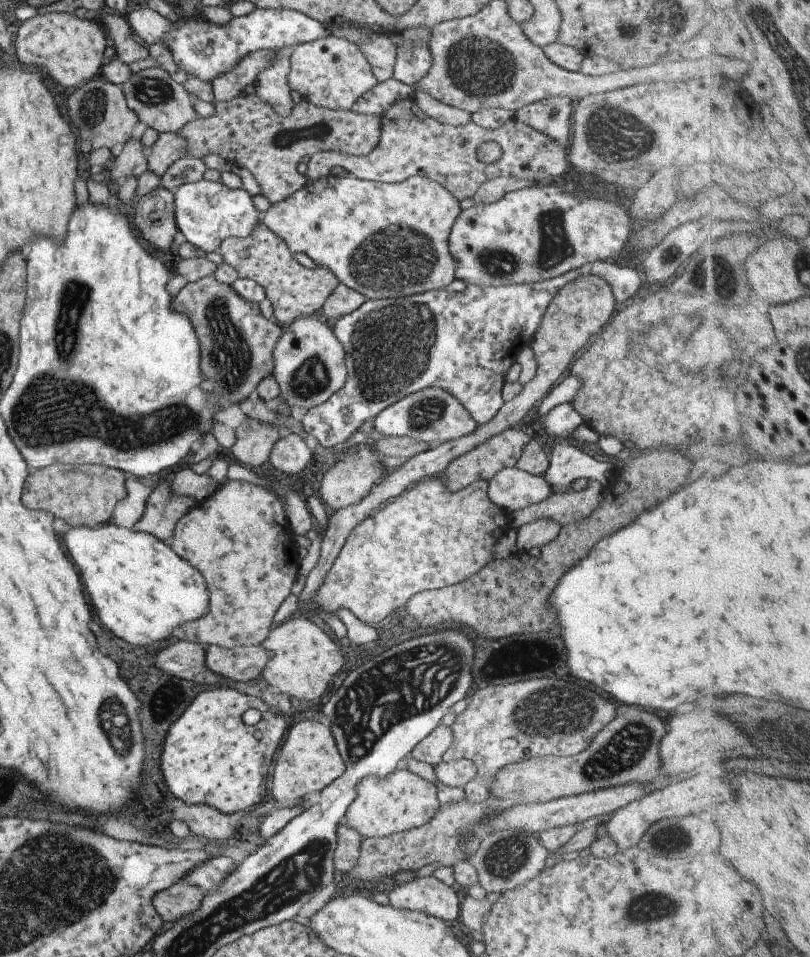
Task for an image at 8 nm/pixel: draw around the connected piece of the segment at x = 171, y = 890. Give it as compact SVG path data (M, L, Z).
M179 882L158 892L152 905L164 923L176 923L193 914L202 903L205 894L195 886Z

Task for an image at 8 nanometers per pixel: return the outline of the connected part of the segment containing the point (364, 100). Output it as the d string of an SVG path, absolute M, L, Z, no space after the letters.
M391 78L376 83L358 97L350 106L350 110L364 115L380 116L393 101L412 96L412 94L413 88Z

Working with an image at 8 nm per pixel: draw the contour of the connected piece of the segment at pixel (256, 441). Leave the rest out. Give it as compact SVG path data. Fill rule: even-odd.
M245 419L234 429L235 442L229 453L240 466L255 468L268 460L269 451L283 430L277 425Z

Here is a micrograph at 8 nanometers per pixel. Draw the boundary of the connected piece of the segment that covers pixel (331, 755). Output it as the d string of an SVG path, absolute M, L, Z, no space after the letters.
M316 718L296 721L279 748L271 774L270 792L278 807L287 807L299 800L307 792L317 792L344 773L344 764L337 750L334 738L327 724Z

